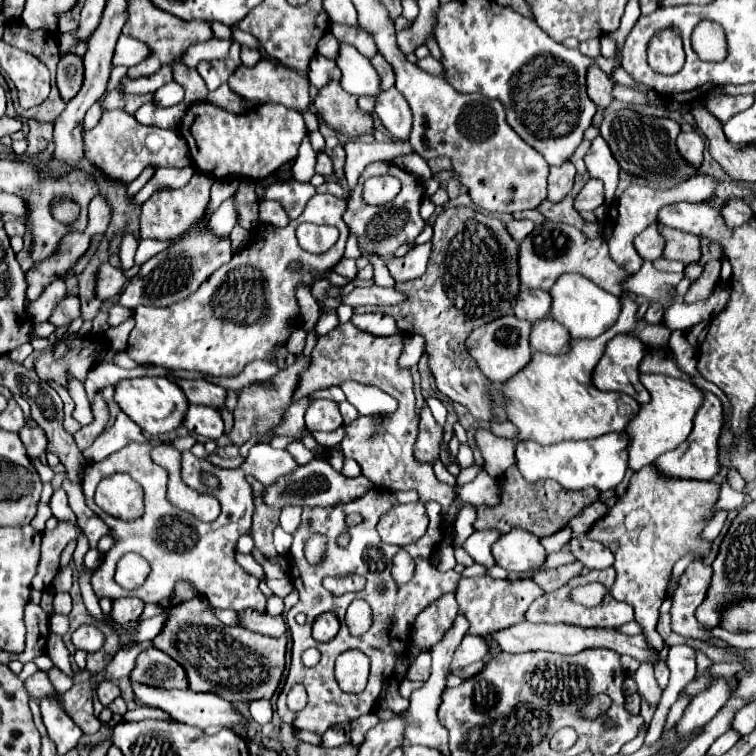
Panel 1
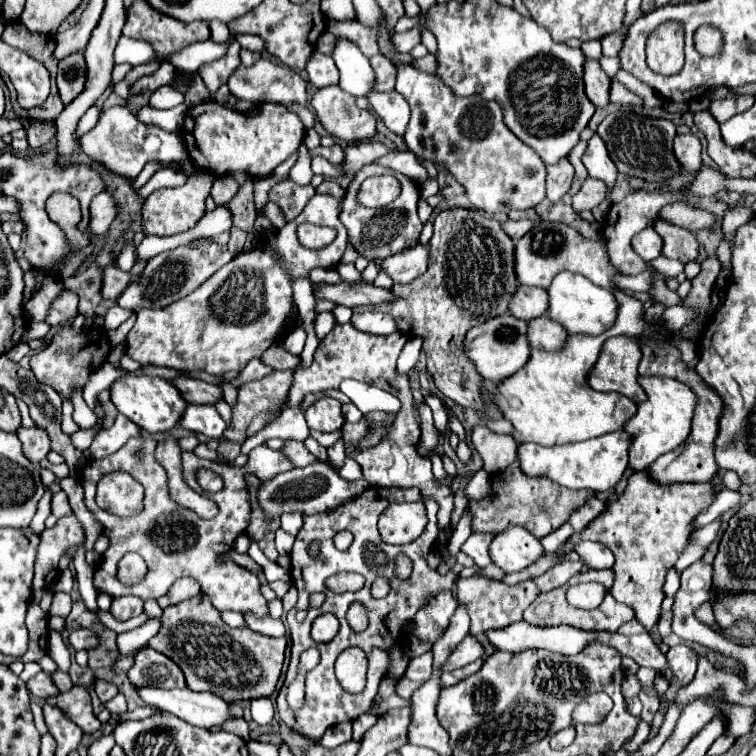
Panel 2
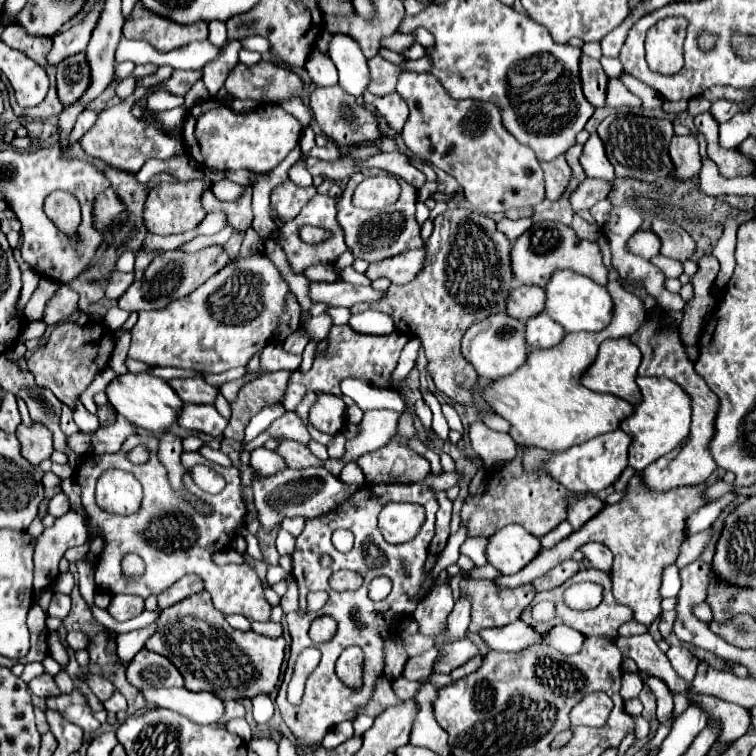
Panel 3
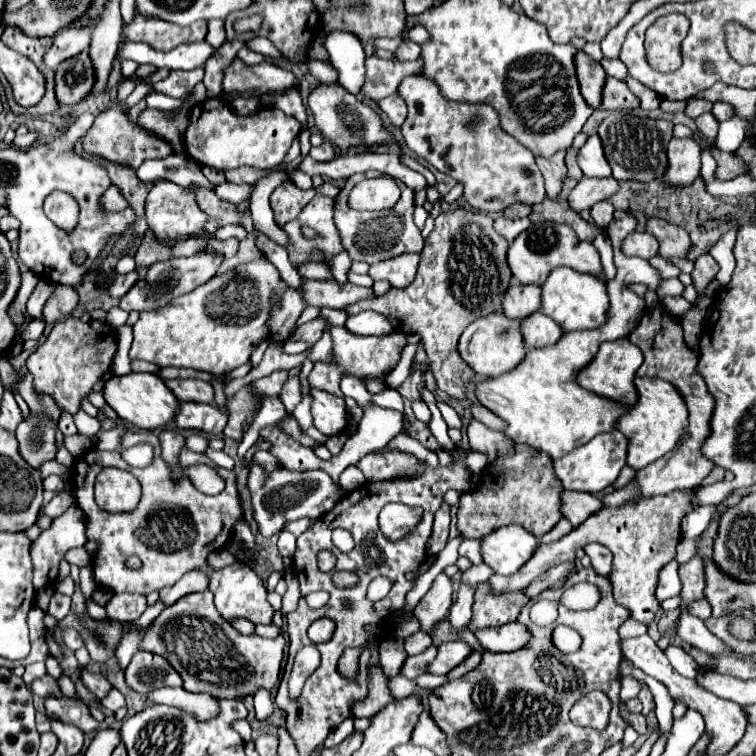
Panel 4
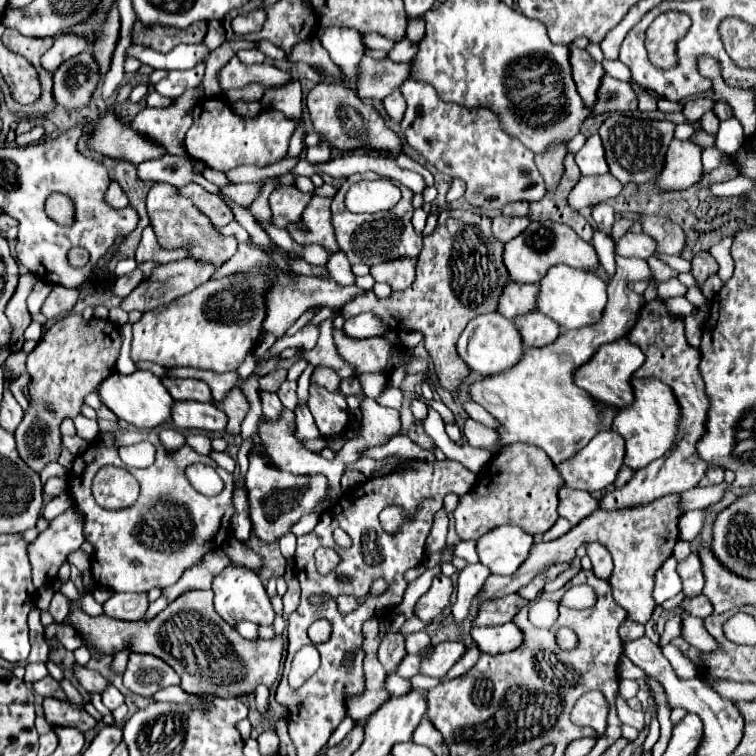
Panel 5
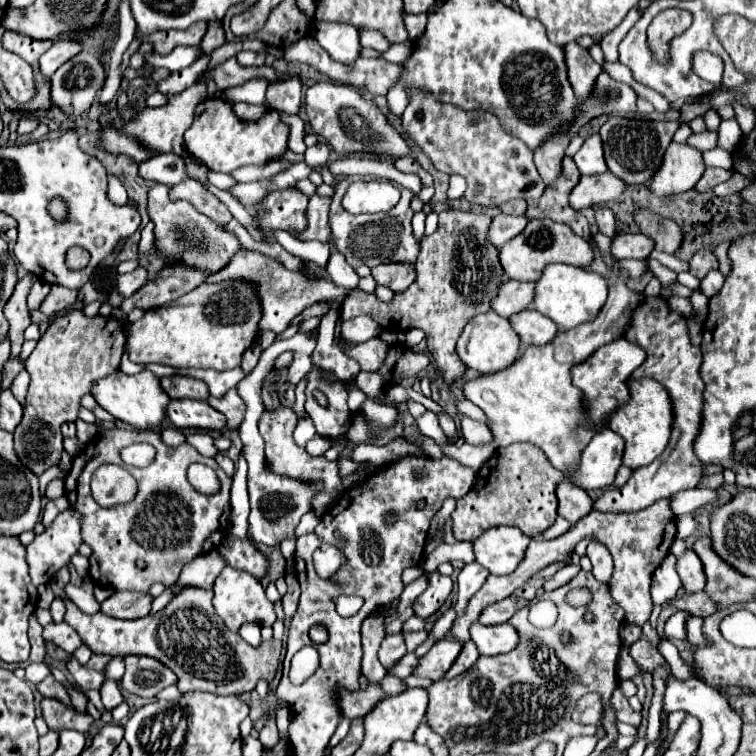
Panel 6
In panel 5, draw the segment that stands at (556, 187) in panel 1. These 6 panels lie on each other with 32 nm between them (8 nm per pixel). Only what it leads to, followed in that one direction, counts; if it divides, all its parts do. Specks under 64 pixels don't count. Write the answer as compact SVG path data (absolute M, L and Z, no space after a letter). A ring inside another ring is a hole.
M556 144L556 146L548 148L542 154L536 154L536 158L534 158L534 162L536 162L536 166L538 166L548 190L556 188L556 184L558 184L562 172L564 172L564 164L562 164L564 162L564 154L566 154L566 146L564 144Z

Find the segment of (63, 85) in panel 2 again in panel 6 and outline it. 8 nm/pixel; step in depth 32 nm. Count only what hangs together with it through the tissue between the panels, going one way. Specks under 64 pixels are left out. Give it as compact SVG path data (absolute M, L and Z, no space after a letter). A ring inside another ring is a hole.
M80 52L52 76L52 104L66 116L82 116L94 104L106 80L102 60L94 52Z

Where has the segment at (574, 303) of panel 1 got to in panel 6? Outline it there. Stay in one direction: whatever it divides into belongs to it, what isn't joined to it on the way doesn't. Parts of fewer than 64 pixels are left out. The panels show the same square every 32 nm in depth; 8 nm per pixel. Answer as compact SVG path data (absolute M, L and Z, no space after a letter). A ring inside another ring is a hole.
M548 264L542 276L536 280L534 308L540 314L554 320L564 332L582 322L592 320L592 316L596 316L596 312L604 306L606 296L608 296L608 282L600 274L570 264Z

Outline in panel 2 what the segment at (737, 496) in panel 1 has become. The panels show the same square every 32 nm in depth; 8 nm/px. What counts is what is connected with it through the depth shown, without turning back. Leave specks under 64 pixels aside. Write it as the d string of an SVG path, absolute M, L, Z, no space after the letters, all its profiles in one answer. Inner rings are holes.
M724 490L724 492L720 492L720 494L716 496L716 500L712 502L710 512L712 512L714 516L720 516L720 514L724 514L728 508L734 508L734 506L738 506L738 504L740 504L740 492Z

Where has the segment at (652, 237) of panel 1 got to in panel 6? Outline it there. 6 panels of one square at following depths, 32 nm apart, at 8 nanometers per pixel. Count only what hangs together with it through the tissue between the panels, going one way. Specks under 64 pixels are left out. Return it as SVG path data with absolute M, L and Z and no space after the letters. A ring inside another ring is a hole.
M620 232L614 240L612 240L612 248L610 254L616 260L626 260L626 258L634 258L634 260L646 260L650 256L650 252L654 250L654 244L648 236L642 234L632 234L632 232Z

